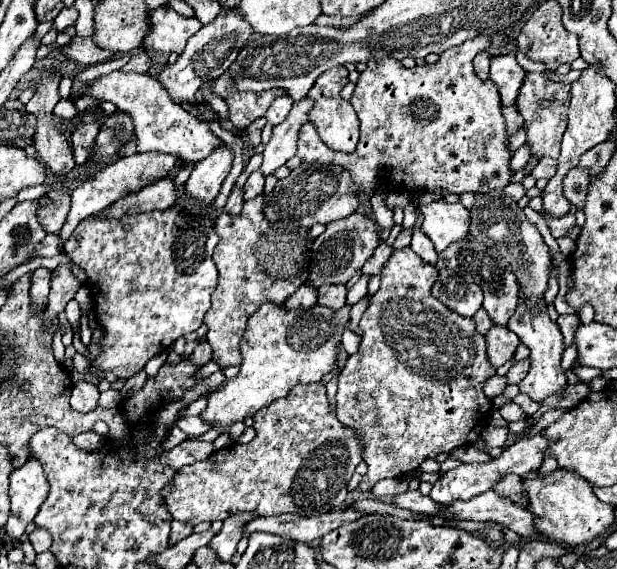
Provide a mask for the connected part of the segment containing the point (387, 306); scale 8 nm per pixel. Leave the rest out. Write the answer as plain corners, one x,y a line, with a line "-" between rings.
410,247
394,251
382,267
380,289
372,295
360,319
360,349
356,355
348,357
340,371
336,415
340,423
360,437
364,445
362,461
368,465
368,473
358,485
360,491
370,491
386,477
404,477
408,471
418,469
424,459
472,443
484,431
484,415
492,409
490,399
482,393
482,385
496,369
492,369
486,359
484,335
476,331
472,319
448,311
448,307
432,297
430,289
436,277
438,269
424,263

